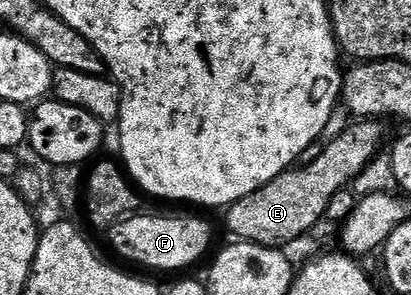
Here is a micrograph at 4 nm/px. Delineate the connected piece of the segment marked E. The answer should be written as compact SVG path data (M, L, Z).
M361 119L350 124L339 136L320 146L318 157L310 156L304 163L286 169L271 179L271 183L259 187L259 191L251 191L251 195L243 195L243 199L228 206L226 227L234 233L237 241L250 241L252 245L268 249L289 247L285 245L299 240L323 221L331 195L350 188L360 174L377 161L381 144L385 141L385 129L381 125L384 124L377 119Z

